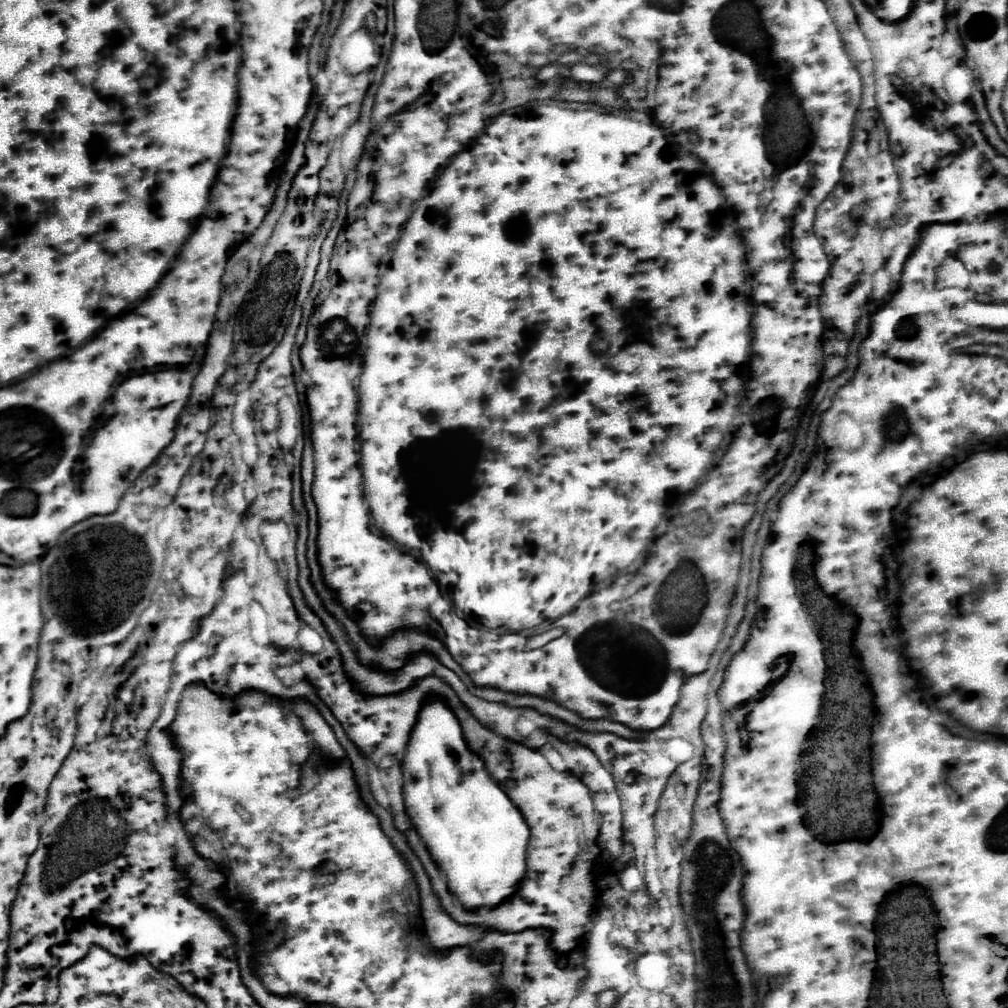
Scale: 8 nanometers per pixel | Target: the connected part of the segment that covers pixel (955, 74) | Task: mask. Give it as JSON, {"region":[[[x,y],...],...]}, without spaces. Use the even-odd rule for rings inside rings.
{"region":[[[965,64],[951,69],[947,75],[945,89],[952,101],[967,100],[967,94],[983,95],[977,88],[977,80]]]}

